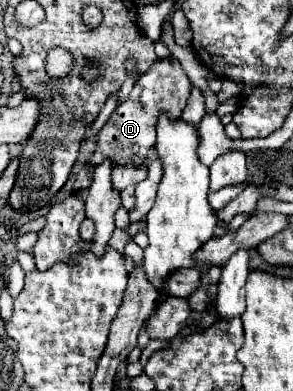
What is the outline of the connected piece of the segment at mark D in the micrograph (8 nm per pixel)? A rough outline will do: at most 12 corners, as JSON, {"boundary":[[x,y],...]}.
{"boundary":[[156,61],[100,129],[92,163],[144,165],[156,121],[176,121],[192,83]]}

